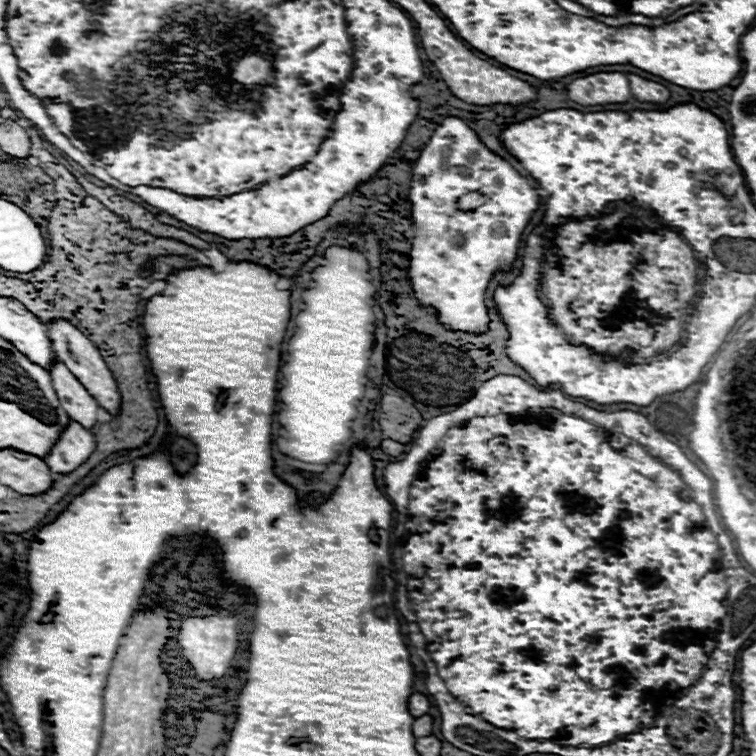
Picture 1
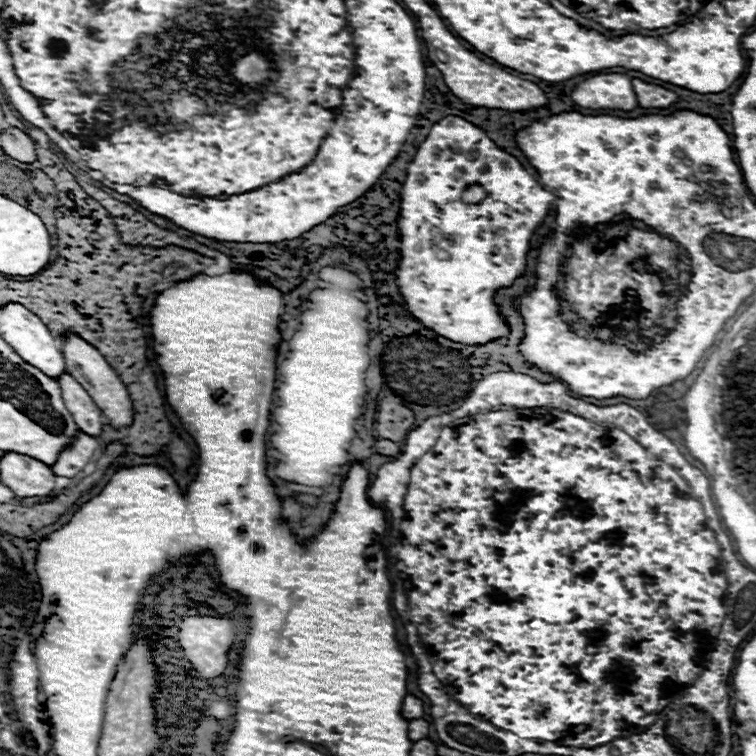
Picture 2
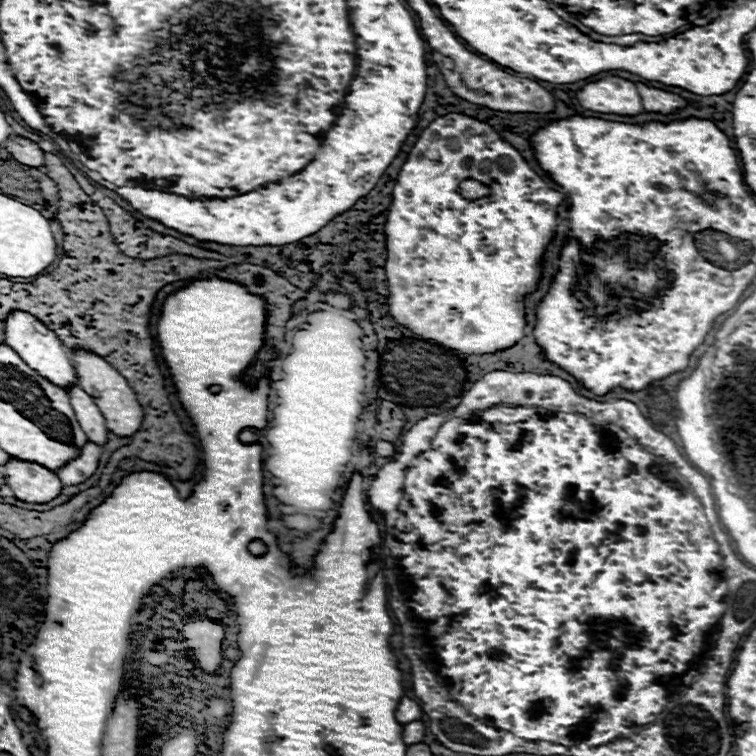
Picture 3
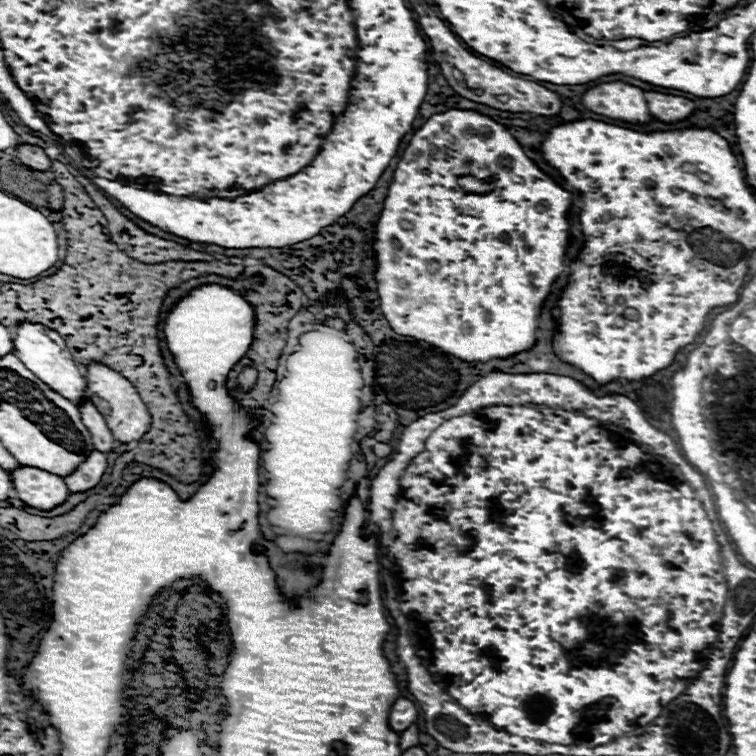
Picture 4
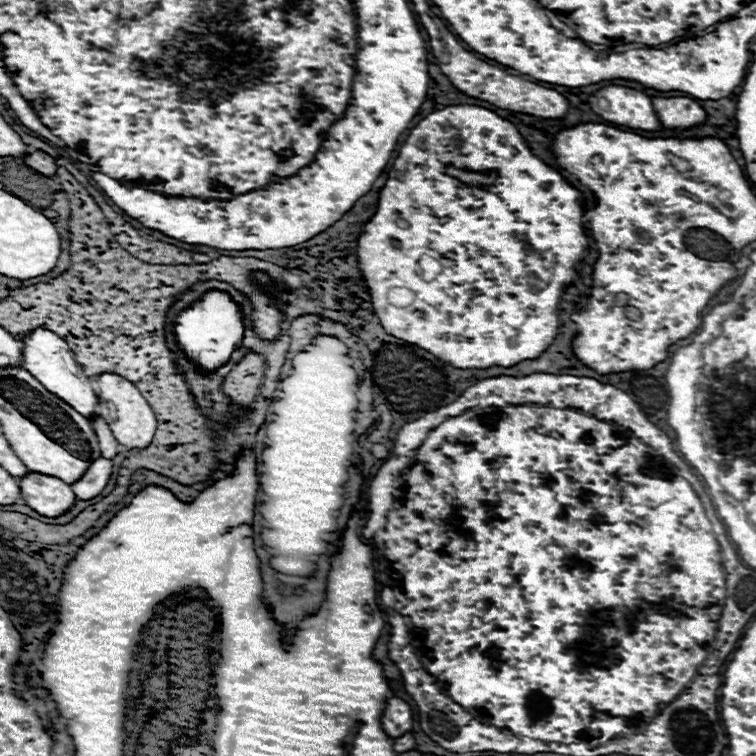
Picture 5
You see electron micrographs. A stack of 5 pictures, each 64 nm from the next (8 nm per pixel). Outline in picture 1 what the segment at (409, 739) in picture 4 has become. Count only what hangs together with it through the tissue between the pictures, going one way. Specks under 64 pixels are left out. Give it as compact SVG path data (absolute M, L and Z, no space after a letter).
M424 714L424 716L416 718L416 720L414 720L414 726L412 726L414 736L422 738L422 736L426 736L426 734L432 734L432 726L434 726L434 718L432 718L430 714Z

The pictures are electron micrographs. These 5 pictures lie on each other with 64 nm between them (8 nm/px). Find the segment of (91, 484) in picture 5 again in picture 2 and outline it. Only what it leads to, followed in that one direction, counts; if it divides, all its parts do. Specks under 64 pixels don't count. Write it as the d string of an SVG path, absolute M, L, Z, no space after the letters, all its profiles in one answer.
M78 430L74 442L64 448L56 462L52 464L52 470L56 476L66 476L66 478L76 478L92 460L92 456L96 454L96 450L100 448L100 440L94 436L84 434L82 430Z

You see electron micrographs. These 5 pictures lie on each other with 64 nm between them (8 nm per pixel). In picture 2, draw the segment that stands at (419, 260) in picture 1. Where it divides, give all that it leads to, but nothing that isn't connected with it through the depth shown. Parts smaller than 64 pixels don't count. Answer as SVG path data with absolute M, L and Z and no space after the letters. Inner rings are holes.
M446 116L432 126L428 138L418 146L414 160L408 164L400 198L398 234L402 236L402 258L396 270L396 282L406 300L406 310L426 328L454 342L486 344L506 336L508 328L492 296L524 274L532 234L548 216L548 204L554 200L554 194L546 192L534 176L530 176L514 156L500 150L486 132L458 116ZM468 184L484 186L494 200L484 200L478 206L462 204L460 196Z

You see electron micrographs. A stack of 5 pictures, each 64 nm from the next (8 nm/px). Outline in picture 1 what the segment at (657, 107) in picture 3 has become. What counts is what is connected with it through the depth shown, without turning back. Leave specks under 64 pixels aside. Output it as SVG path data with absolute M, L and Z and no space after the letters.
M628 74L628 82L630 82L632 94L642 102L660 104L660 102L666 102L668 96L670 96L670 92L662 84L652 82L652 80L644 80L644 78L636 76L636 74Z

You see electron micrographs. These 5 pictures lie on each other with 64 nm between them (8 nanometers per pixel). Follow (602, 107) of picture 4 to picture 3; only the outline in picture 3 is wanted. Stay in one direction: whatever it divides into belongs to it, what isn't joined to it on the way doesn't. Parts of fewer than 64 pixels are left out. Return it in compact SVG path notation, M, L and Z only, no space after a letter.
M608 76L586 84L576 94L576 98L584 108L594 112L622 114L622 116L636 116L644 112L634 82L618 76Z

